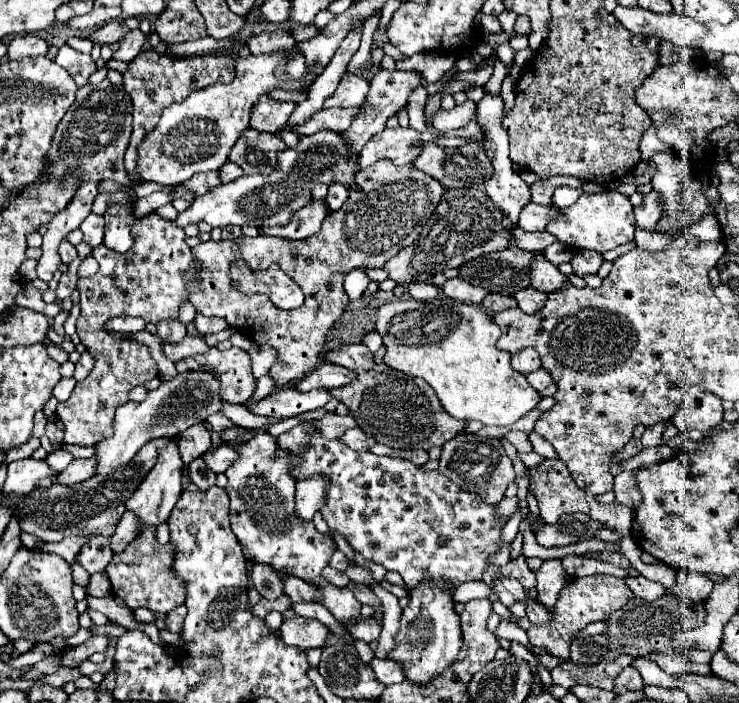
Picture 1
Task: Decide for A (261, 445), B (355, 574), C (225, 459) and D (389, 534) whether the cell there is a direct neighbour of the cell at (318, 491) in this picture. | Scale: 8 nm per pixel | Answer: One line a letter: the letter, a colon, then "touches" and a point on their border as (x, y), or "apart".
A: touches (294, 506)
B: apart
C: apart
D: touches (327, 486)

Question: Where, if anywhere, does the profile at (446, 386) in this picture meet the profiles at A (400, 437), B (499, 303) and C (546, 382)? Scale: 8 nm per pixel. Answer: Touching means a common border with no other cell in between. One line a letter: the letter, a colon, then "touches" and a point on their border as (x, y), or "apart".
A: touches (431, 389)
B: touches (484, 309)
C: touches (532, 387)

